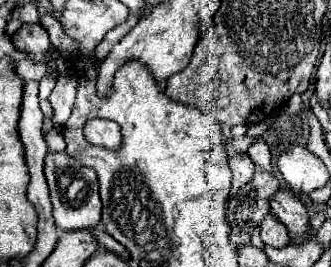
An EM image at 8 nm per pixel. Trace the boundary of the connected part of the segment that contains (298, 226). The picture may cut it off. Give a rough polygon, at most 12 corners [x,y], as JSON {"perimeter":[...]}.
{"perimeter":[[287,189],[271,197],[271,211],[293,241],[309,231],[309,213]]}

